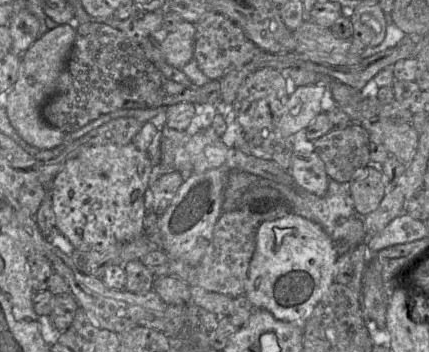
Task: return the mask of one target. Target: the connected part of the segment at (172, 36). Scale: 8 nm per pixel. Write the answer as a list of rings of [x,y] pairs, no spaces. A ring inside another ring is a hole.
[[[183,20],[166,34],[161,48],[169,65],[181,69],[193,58],[195,32],[194,23]]]

